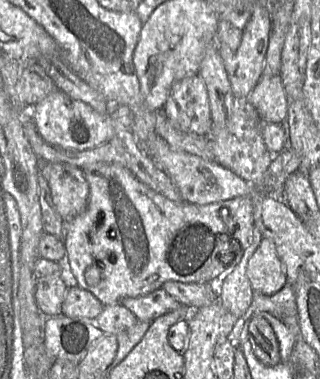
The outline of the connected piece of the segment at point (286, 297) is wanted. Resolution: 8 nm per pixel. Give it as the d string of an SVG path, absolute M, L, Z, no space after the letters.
M287 281L284 287L272 296L254 291L252 302L243 316L244 320L249 321L255 312L268 312L287 326L294 326L298 322L298 309L295 292L290 283Z

